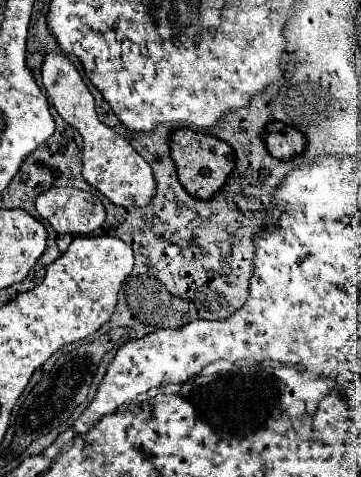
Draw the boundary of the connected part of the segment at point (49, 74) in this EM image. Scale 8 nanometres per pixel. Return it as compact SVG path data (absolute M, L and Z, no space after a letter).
M47 54L43 60L43 86L47 94L53 100L55 110L61 114L65 122L69 122L73 128L77 128L83 136L85 148L83 148L83 176L85 180L99 190L105 198L118 206L137 206L145 208L149 206L155 192L157 182L153 176L151 166L133 150L133 146L119 136L109 126L101 124L95 114L95 104L89 88L81 80L75 66L61 54Z

